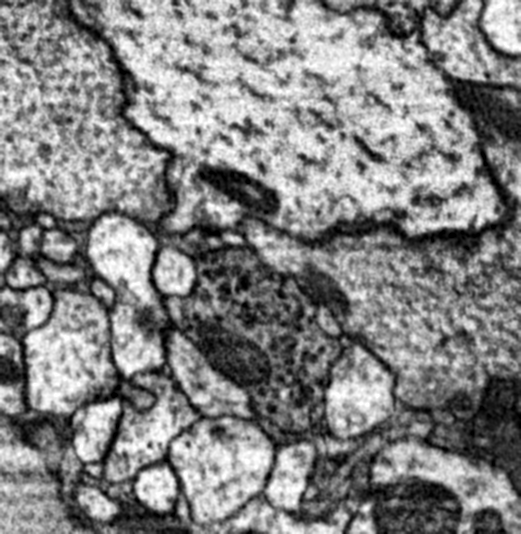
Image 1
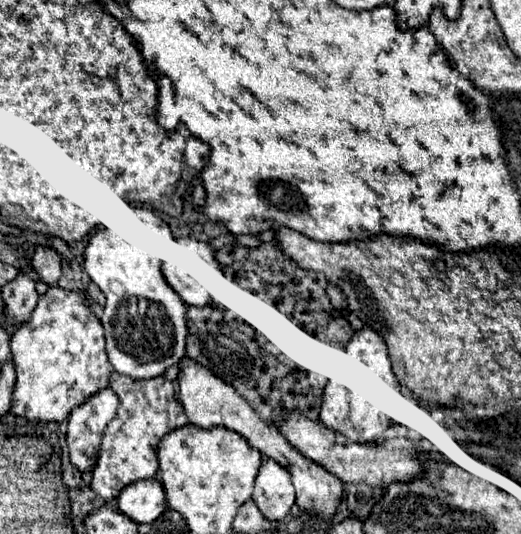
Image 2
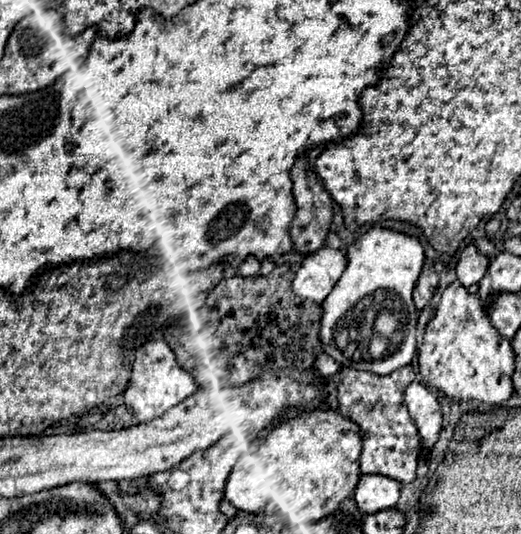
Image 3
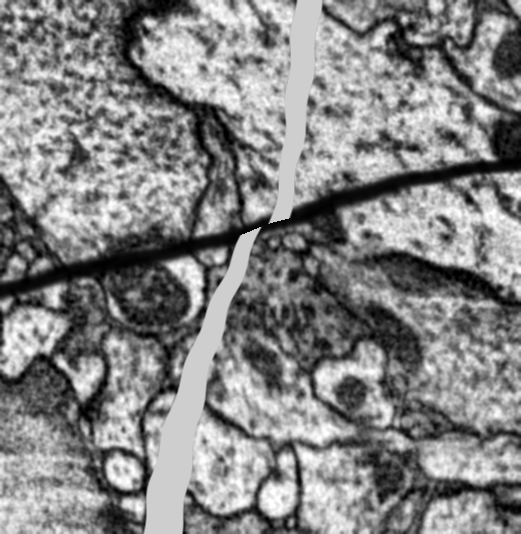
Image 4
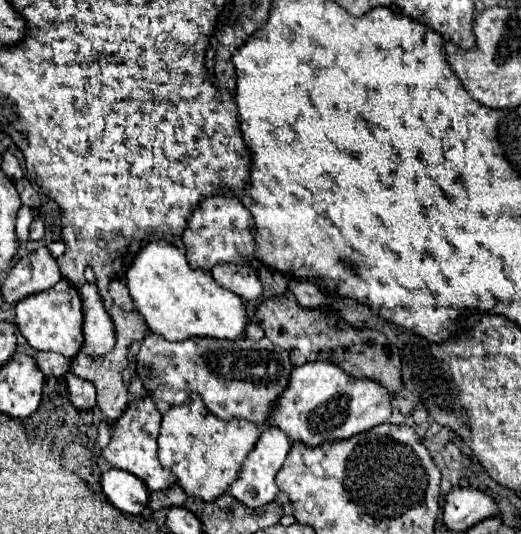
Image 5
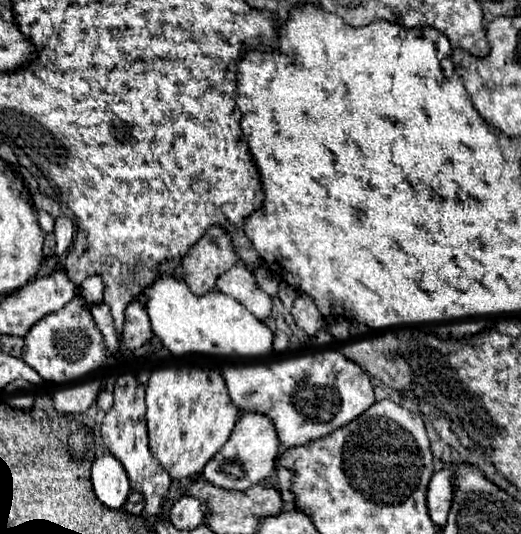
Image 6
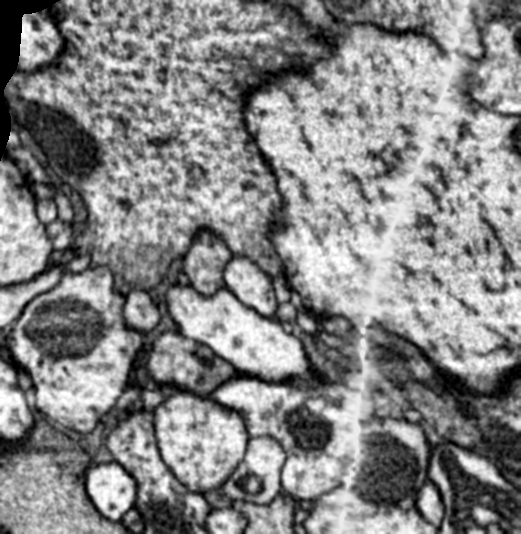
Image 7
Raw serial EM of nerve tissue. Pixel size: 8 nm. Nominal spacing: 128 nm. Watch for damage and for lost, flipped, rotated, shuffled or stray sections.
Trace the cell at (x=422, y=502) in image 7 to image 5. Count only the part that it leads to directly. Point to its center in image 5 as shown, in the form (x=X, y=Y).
(x=464, y=507)

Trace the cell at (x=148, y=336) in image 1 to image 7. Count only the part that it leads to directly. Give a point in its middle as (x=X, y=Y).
(x=239, y=335)

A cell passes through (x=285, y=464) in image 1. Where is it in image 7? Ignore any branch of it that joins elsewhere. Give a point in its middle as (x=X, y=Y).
(x=264, y=459)

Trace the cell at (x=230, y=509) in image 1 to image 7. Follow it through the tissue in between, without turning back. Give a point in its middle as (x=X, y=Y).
(x=204, y=442)

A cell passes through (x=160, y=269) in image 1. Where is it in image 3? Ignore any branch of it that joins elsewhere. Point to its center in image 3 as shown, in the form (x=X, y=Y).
(x=319, y=271)

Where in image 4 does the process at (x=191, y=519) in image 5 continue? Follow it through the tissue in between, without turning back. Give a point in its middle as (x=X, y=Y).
(x=135, y=509)

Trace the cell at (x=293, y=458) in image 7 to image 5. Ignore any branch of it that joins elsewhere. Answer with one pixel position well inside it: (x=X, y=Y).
(x=323, y=404)

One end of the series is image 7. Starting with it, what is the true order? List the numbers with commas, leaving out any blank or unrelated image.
7, 6, 5, 4, 3, 2, 1

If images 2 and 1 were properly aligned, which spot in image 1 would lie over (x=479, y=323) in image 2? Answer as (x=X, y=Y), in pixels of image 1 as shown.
(x=472, y=332)

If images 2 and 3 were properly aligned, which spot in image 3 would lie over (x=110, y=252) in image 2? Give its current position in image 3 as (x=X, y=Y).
(x=406, y=248)

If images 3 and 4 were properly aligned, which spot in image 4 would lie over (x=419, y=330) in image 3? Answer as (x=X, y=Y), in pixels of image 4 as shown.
(x=93, y=297)

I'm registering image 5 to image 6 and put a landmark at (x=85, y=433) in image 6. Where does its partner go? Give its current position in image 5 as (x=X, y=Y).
(x=88, y=445)

